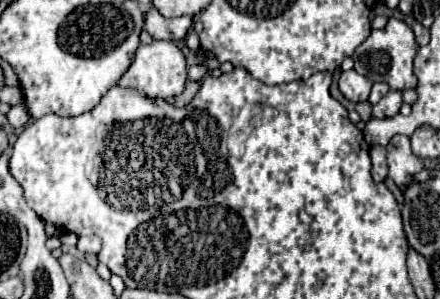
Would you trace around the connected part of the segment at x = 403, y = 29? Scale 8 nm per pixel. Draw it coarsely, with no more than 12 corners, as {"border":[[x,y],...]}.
{"border":[[395,17],[355,49],[355,71],[417,87],[411,27]]}

